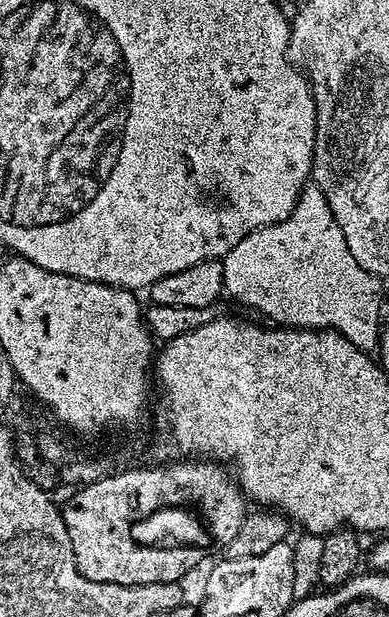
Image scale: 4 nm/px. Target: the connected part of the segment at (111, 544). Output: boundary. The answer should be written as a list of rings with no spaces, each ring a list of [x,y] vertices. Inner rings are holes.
[[[181,461],[185,463],[161,463],[158,467],[133,467],[130,471],[121,471],[110,473],[104,479],[95,481],[86,487],[76,488],[72,492],[73,495],[66,503],[60,504],[61,516],[67,525],[67,533],[71,537],[71,545],[75,549],[75,557],[77,563],[83,568],[85,576],[95,581],[103,581],[104,583],[122,583],[123,585],[143,585],[144,583],[176,583],[184,580],[184,575],[192,569],[196,563],[201,563],[209,555],[209,550],[213,546],[217,549],[224,549],[231,541],[231,537],[235,537],[235,533],[239,533],[239,529],[245,523],[247,514],[246,496],[243,494],[240,486],[235,482],[234,476],[228,475],[226,468],[217,461]]]

